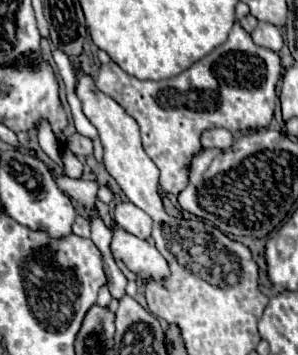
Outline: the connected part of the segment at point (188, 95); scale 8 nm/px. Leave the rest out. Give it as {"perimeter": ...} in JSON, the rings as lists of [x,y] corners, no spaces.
{"perimeter":[[[235,22],[227,42],[175,78],[157,82],[139,80],[111,60],[109,64],[101,64],[95,86],[135,118],[141,130],[143,150],[161,170],[161,188],[177,196],[189,184],[191,158],[203,150],[199,138],[205,130],[225,126],[231,132],[245,132],[263,130],[271,124],[281,70],[279,54],[257,46],[249,32]]]}

